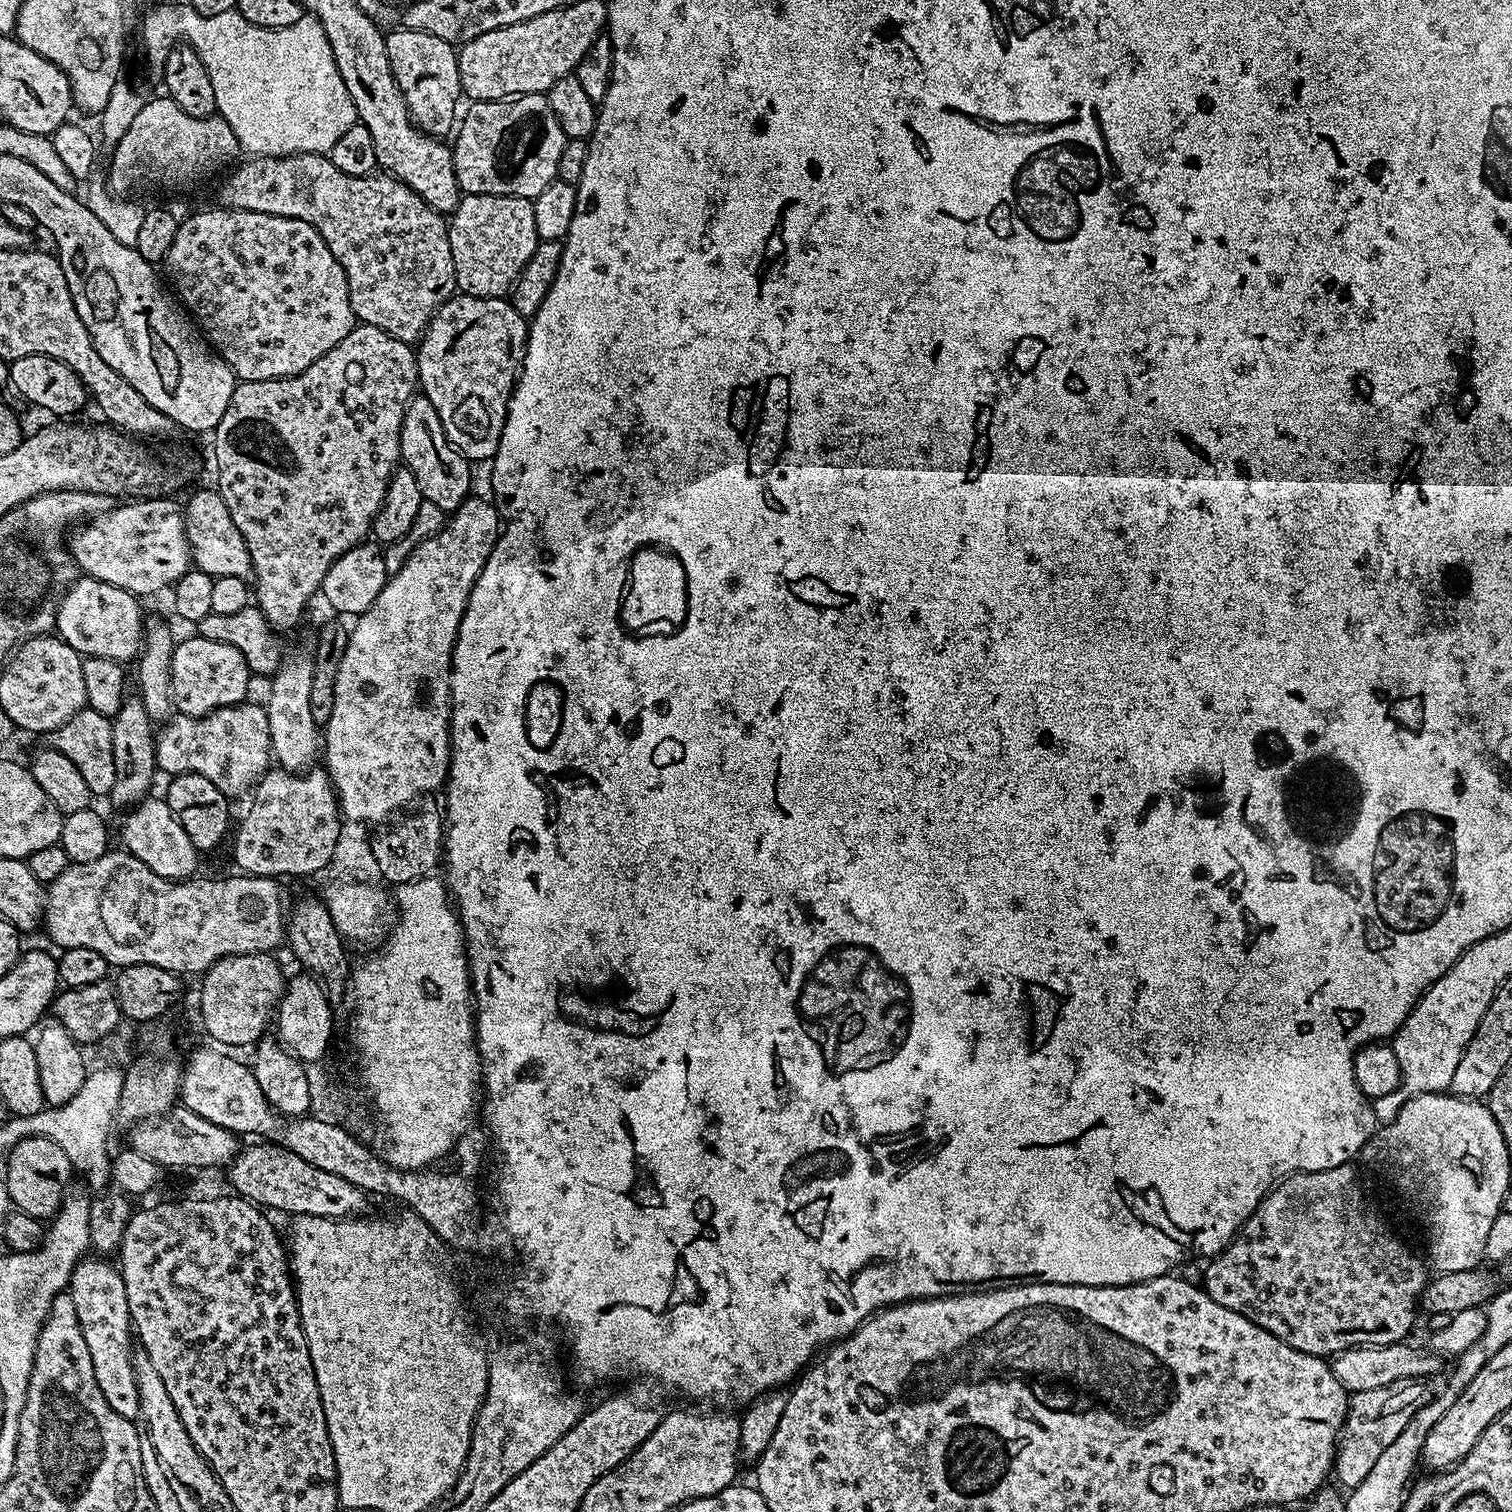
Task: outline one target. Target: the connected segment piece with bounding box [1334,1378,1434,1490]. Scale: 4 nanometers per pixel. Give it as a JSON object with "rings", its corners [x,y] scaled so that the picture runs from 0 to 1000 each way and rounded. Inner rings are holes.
{"rings":[[[944,912],[925,913],[919,917],[911,917],[911,919],[901,919],[894,921],[892,927],[892,937],[889,938],[889,944],[886,947],[886,954],[884,956],[883,978],[890,981],[890,985],[897,984],[906,975],[909,967],[914,962],[914,959],[930,946],[930,940],[940,933],[948,923]]]}

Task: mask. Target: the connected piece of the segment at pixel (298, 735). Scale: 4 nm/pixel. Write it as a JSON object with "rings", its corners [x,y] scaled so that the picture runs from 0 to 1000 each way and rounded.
{"rings":[[[206,433],[190,434],[185,437],[185,442],[180,445],[180,456],[176,462],[179,491],[182,505],[188,511],[200,511],[210,505],[213,495],[213,481],[208,478],[205,470],[205,448],[206,448]]]}

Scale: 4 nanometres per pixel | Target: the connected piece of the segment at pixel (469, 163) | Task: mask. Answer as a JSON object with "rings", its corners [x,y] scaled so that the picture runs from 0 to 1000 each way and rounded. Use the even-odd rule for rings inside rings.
{"rings":[[[354,61],[353,62],[348,62],[347,63],[339,63],[335,66],[313,66],[309,69],[310,71],[306,72],[306,76],[303,79],[303,84],[301,85],[302,95],[298,96],[299,106],[300,107],[300,115],[304,121],[305,128],[313,130],[313,128],[327,128],[327,130],[342,130],[343,131],[348,131],[349,132],[354,132],[356,128],[358,128],[358,126],[361,126],[361,123],[364,123],[364,120],[369,118],[369,106],[372,104],[372,99],[373,99],[373,93],[374,92],[372,83],[369,83],[369,78],[366,78],[366,73],[364,73],[364,67],[362,63],[359,61]]]}

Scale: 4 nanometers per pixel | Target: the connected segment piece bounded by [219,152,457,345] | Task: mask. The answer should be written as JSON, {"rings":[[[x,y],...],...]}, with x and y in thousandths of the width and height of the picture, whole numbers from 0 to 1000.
{"rings":[[[198,101],[194,103],[170,103],[164,104],[160,108],[153,112],[157,114],[150,114],[151,116],[146,124],[145,134],[149,138],[194,144],[208,149],[229,181],[231,202],[236,212],[250,216],[261,224],[274,228],[286,212],[286,208],[302,192],[300,168],[298,168],[296,146],[279,131],[276,131],[271,123],[260,116],[226,115],[226,112],[224,112],[224,110],[221,110],[216,103],[211,101]]]}

